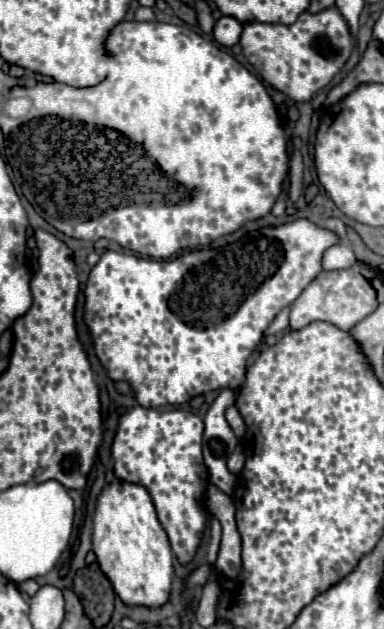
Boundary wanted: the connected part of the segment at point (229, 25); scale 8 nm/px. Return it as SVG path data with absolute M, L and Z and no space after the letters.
M222 16L214 26L214 40L222 46L232 48L240 40L242 24L232 16Z

